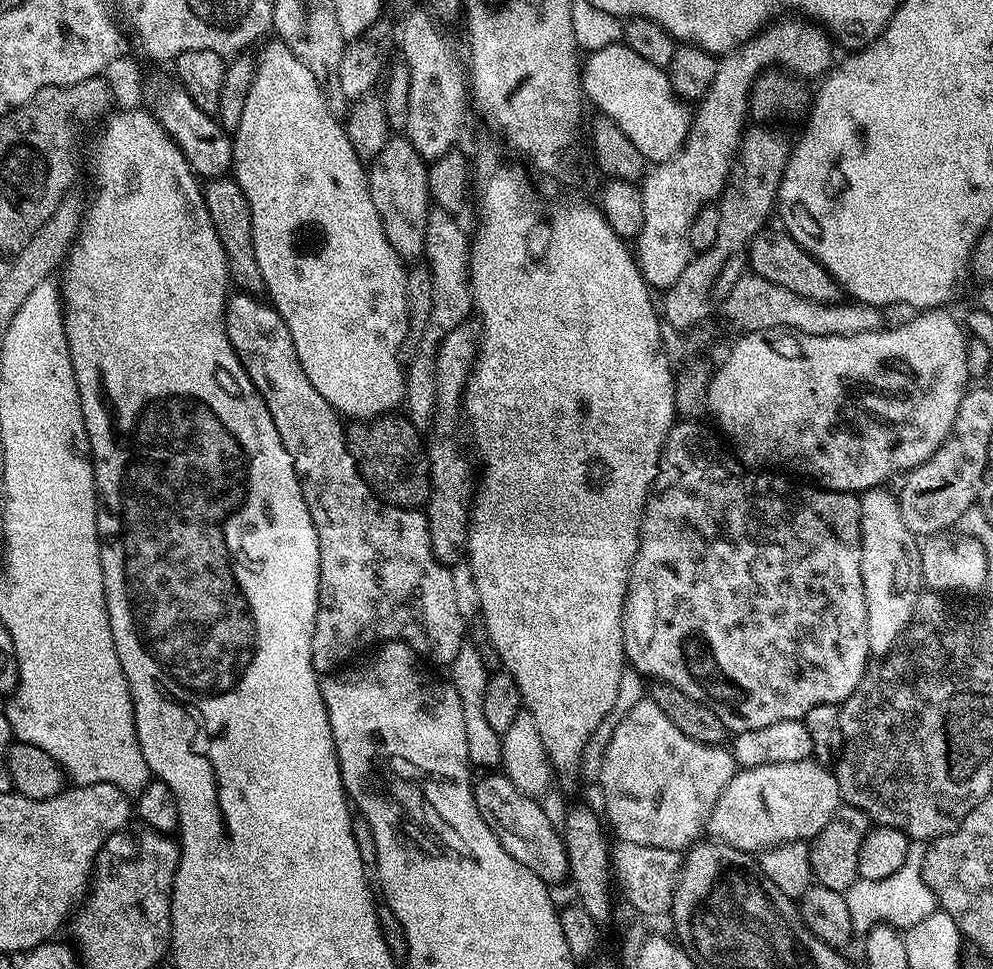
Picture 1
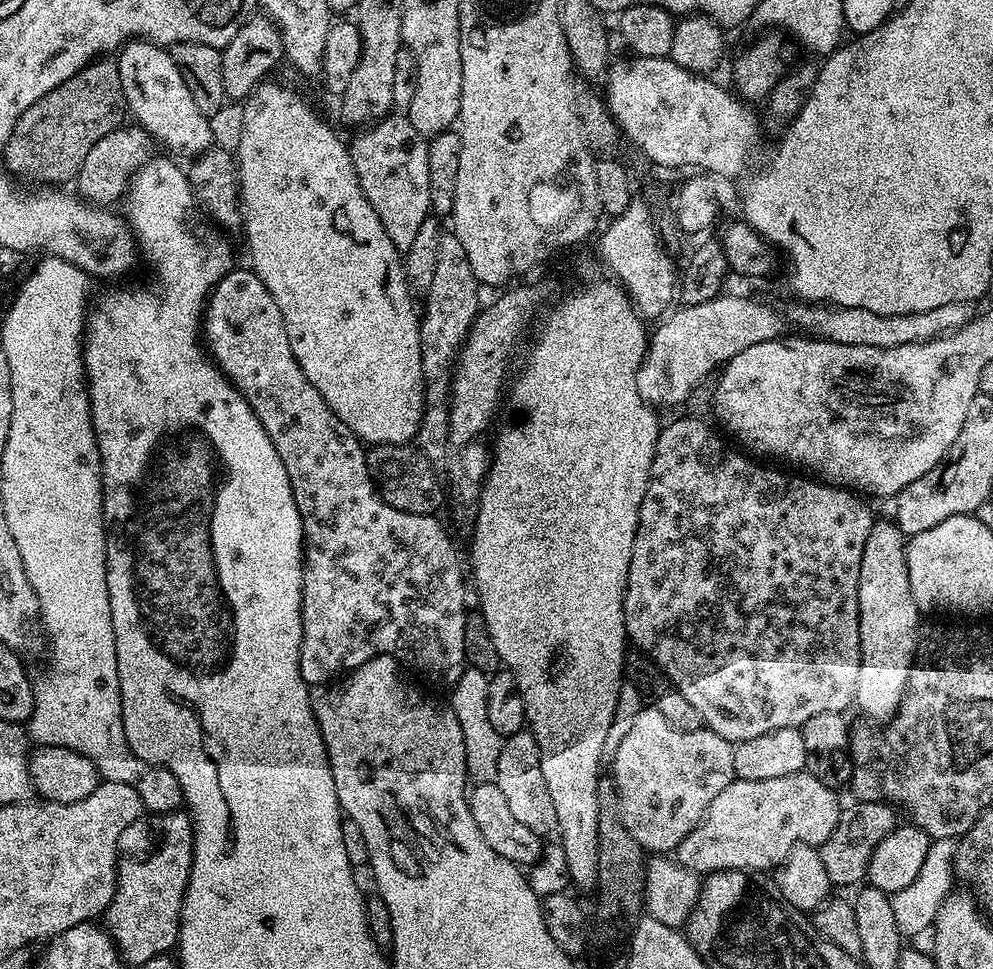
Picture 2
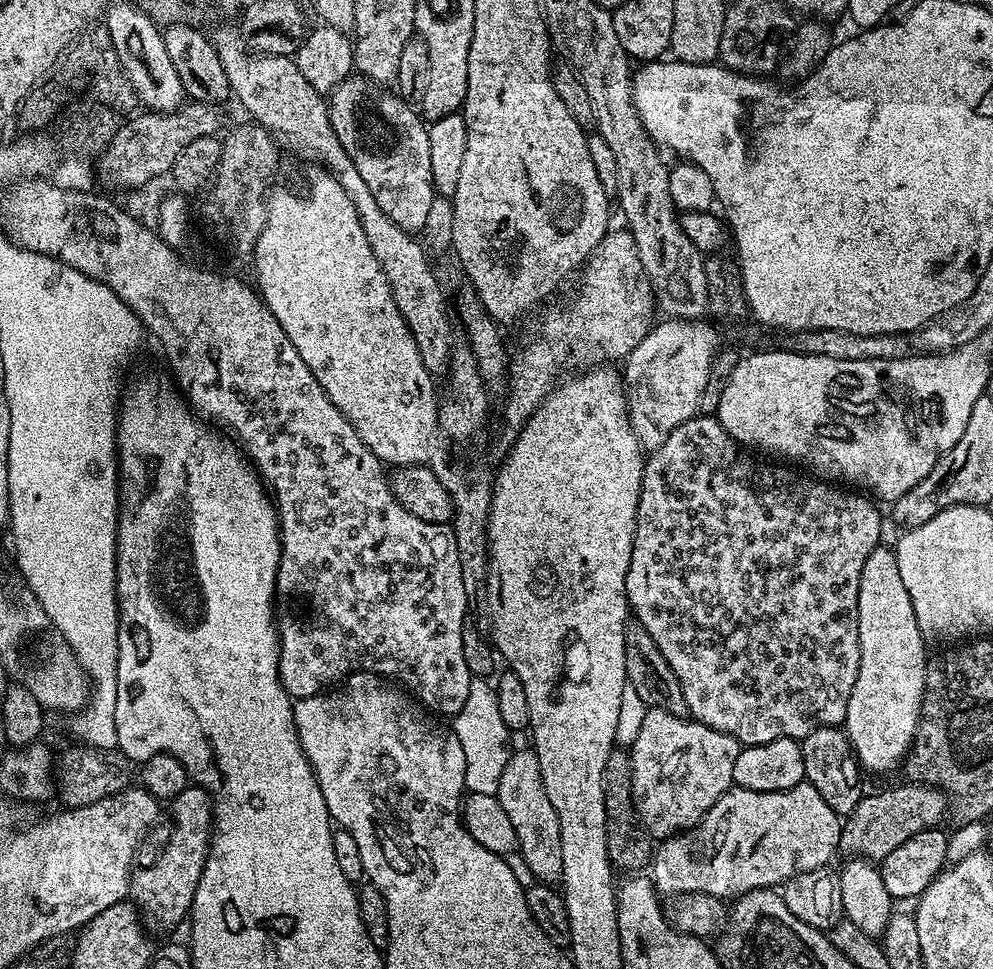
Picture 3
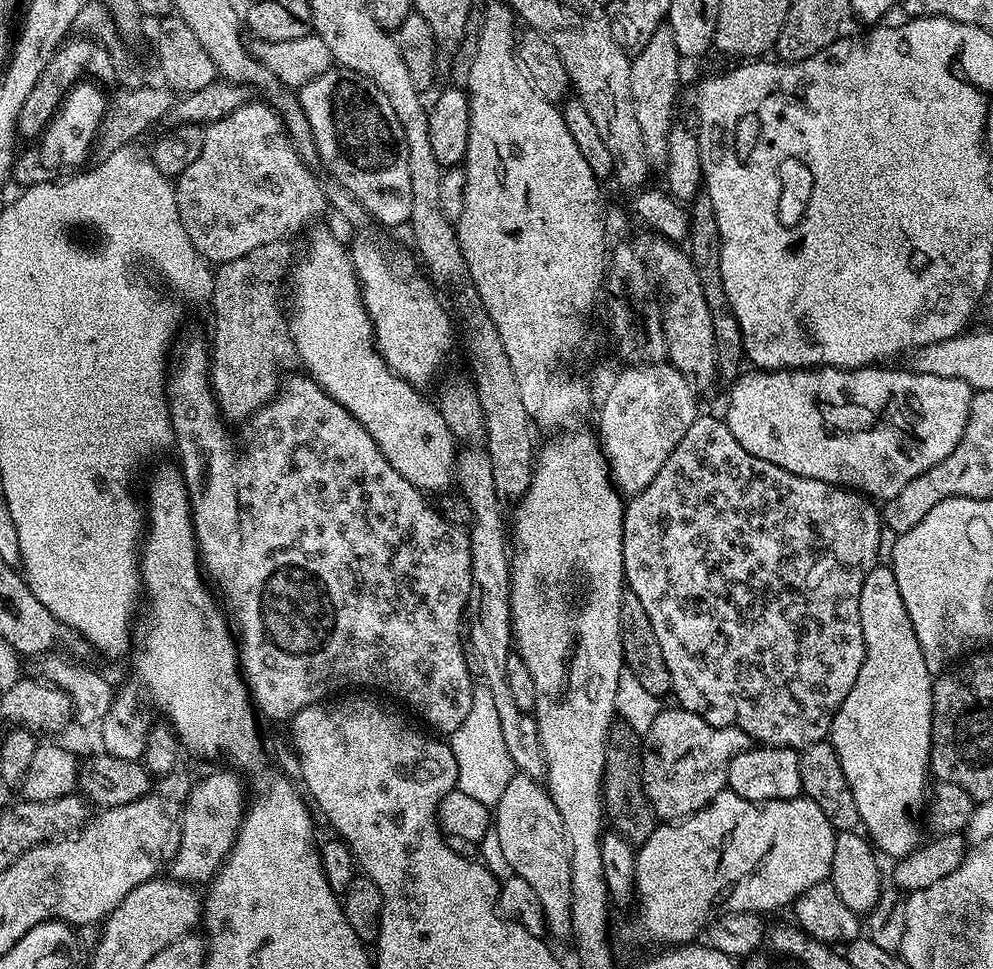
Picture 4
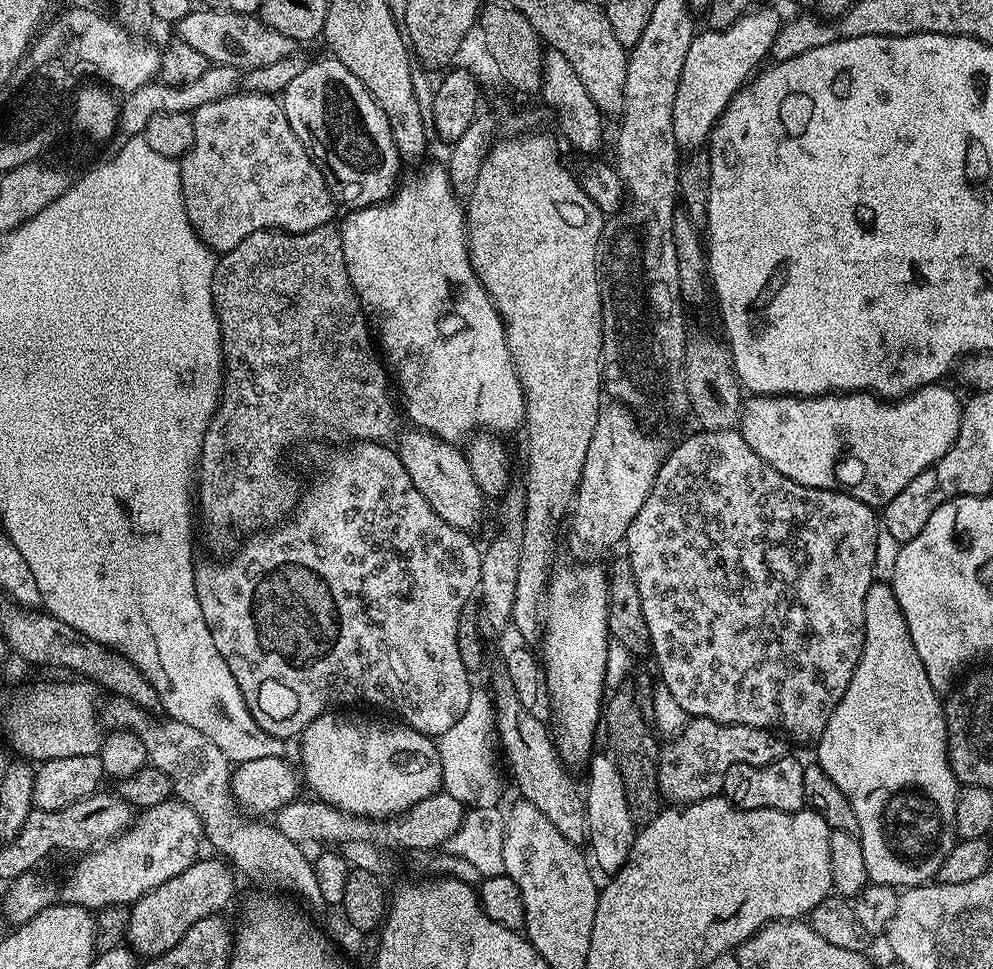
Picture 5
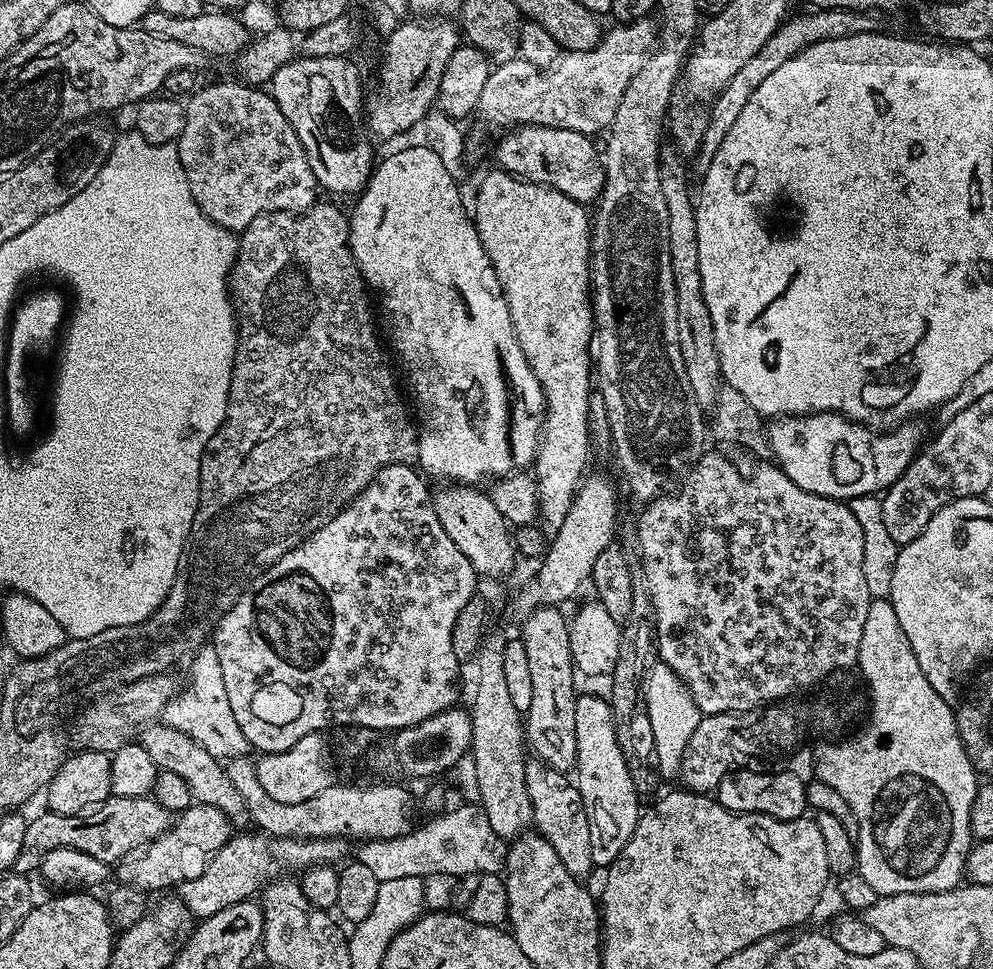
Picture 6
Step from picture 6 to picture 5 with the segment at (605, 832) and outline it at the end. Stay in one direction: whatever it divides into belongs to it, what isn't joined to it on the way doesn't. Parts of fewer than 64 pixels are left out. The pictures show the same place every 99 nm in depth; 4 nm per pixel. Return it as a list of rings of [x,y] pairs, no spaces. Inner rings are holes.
[[[610,754],[593,755],[586,765],[588,771],[588,785],[583,785],[584,805],[588,819],[587,847],[592,847],[591,859],[596,859],[595,867],[607,874],[614,874],[626,862],[630,850],[636,841],[638,831],[637,821],[634,819],[628,799],[626,786],[622,782],[622,774],[616,765],[616,759]]]

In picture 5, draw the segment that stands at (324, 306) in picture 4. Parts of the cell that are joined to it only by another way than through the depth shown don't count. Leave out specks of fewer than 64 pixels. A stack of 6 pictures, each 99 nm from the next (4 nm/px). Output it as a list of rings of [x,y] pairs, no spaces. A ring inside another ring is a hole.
[[[421,430],[411,431],[405,431],[398,440],[400,461],[406,466],[406,474],[410,474],[410,482],[418,486],[418,494],[430,502],[438,518],[450,522],[455,528],[472,530],[484,512],[486,497],[482,490],[478,490],[474,474],[470,474],[467,455],[461,449],[459,452],[455,443]]]

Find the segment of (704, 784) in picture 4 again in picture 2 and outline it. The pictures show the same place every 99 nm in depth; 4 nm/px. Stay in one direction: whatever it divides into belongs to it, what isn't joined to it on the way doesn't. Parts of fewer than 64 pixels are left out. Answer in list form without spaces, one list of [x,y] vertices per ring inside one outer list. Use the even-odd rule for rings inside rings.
[[[654,706],[641,707],[638,718],[634,718],[626,738],[622,738],[622,746],[618,746],[618,754],[610,761],[612,776],[616,779],[616,796],[620,799],[618,815],[624,821],[626,830],[648,854],[672,854],[676,847],[684,841],[700,825],[708,808],[736,779],[734,774],[733,741],[714,734],[706,727],[698,730],[678,730],[678,726],[670,726]]]

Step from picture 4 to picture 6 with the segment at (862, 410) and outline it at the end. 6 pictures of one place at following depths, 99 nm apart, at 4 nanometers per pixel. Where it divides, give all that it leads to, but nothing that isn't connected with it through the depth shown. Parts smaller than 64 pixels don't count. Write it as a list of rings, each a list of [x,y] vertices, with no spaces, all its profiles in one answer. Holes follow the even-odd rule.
[[[813,412],[807,416],[781,416],[773,419],[767,425],[766,435],[771,455],[776,455],[775,463],[786,474],[786,478],[790,478],[790,482],[802,486],[802,490],[810,494],[848,502],[854,497],[887,491],[901,477],[924,442],[922,430],[916,424],[919,423],[909,422],[895,430],[877,434],[873,429],[857,424],[855,420],[849,420],[838,412]]]

